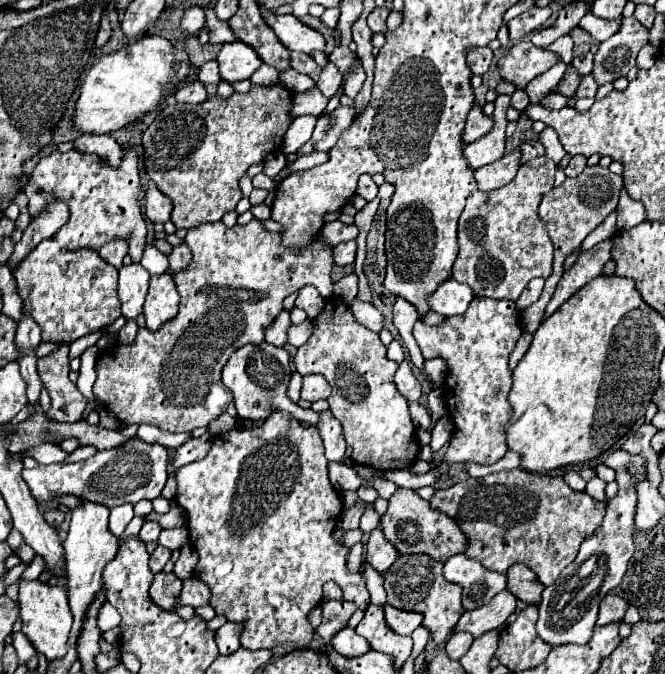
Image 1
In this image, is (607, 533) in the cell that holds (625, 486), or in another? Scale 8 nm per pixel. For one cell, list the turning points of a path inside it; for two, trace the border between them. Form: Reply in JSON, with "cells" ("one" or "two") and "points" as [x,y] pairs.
{"cells":"one","points":[[614,504]]}

